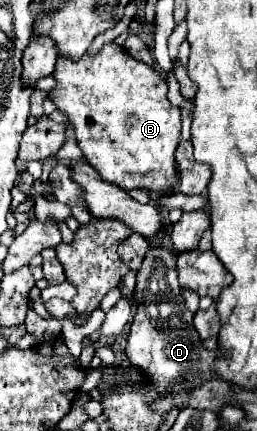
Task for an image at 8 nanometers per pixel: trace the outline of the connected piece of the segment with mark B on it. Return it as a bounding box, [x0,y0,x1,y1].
[49,42,181,192]

